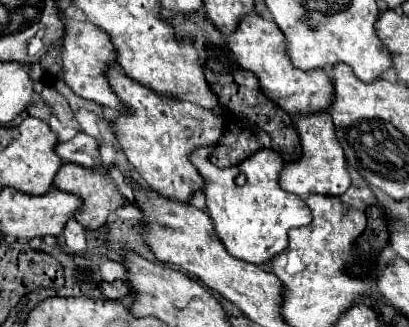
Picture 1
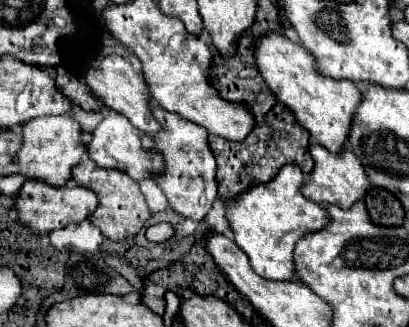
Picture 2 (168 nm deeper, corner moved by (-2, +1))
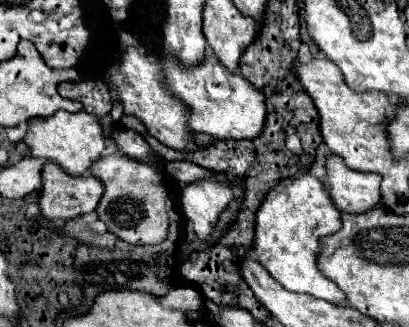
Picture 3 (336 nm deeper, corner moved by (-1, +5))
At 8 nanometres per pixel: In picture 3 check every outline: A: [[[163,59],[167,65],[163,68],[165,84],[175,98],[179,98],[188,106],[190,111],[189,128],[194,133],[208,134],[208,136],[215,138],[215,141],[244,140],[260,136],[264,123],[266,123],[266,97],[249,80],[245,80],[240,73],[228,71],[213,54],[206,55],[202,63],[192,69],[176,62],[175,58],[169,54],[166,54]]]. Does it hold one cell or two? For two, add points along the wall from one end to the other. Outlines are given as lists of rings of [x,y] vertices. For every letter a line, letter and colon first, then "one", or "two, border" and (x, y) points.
A: one

